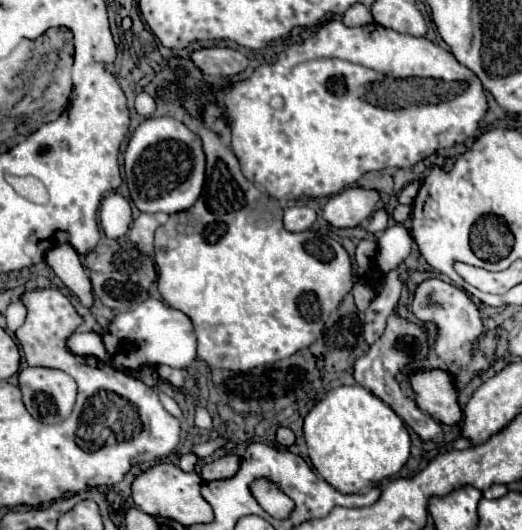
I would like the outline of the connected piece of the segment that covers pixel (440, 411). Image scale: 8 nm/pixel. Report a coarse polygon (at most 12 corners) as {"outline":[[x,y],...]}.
{"outline":[[414,369],[416,405],[436,421],[462,419],[456,377]]}

